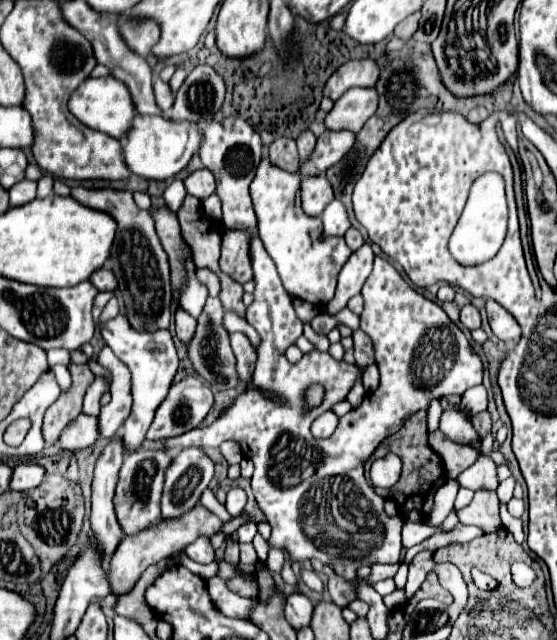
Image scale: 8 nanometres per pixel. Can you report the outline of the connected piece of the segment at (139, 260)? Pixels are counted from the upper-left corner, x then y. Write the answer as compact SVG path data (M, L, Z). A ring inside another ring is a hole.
M74 188L72 198L80 204L90 206L94 210L110 214L116 224L116 238L110 250L108 264L118 280L118 288L124 298L126 318L134 330L156 332L168 330L170 326L170 304L172 304L172 286L170 286L170 268L166 252L160 244L160 238L154 228L154 220L146 210L140 210L132 198L132 192L126 190L88 190L88 188Z

